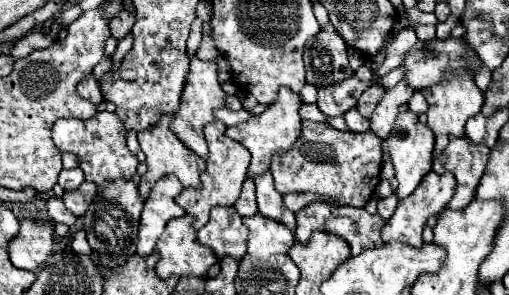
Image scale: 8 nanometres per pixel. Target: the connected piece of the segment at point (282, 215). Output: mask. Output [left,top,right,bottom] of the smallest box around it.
[254,173,296,231]

